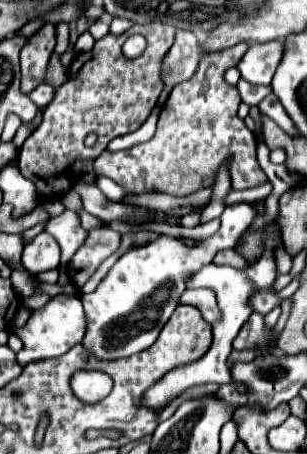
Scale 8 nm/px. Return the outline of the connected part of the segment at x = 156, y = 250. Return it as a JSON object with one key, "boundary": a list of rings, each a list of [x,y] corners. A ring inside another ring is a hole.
{"boundary":[[[231,204],[221,214],[221,228],[211,238],[199,240],[195,248],[187,248],[171,236],[161,236],[147,246],[123,254],[99,282],[95,292],[81,296],[87,316],[83,346],[101,360],[125,358],[149,348],[177,308],[177,298],[185,290],[183,276],[187,276],[187,272],[197,272],[203,264],[211,262],[217,250],[233,248],[235,240],[253,224],[253,218],[255,212],[251,212],[251,204]],[[159,288],[163,288],[163,298],[157,296]]]}

